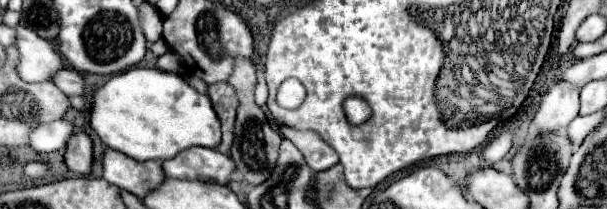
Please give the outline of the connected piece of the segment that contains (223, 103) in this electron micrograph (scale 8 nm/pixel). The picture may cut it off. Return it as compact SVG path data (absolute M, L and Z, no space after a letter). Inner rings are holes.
M213 83L209 85L209 99L213 103L213 109L223 125L223 141L219 143L219 151L225 155L231 155L231 143L233 143L233 127L235 127L235 115L239 107L237 91L229 83Z

